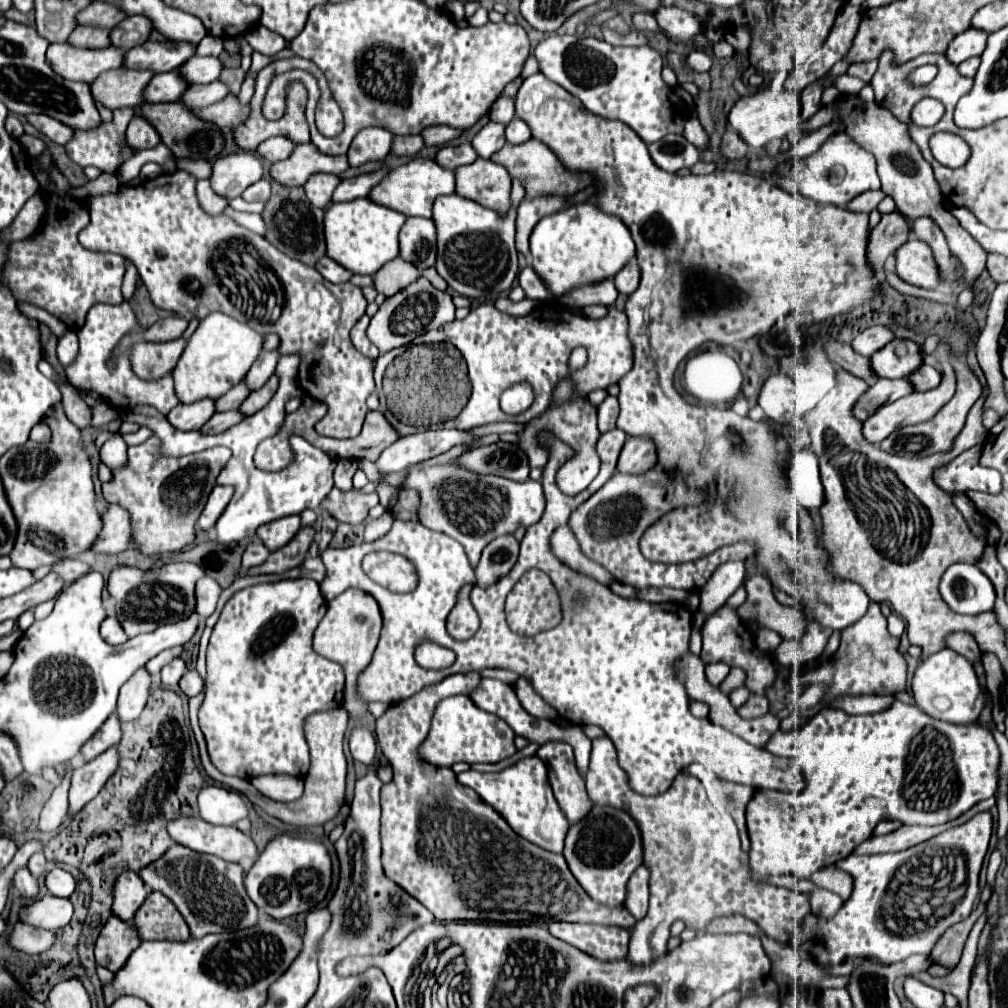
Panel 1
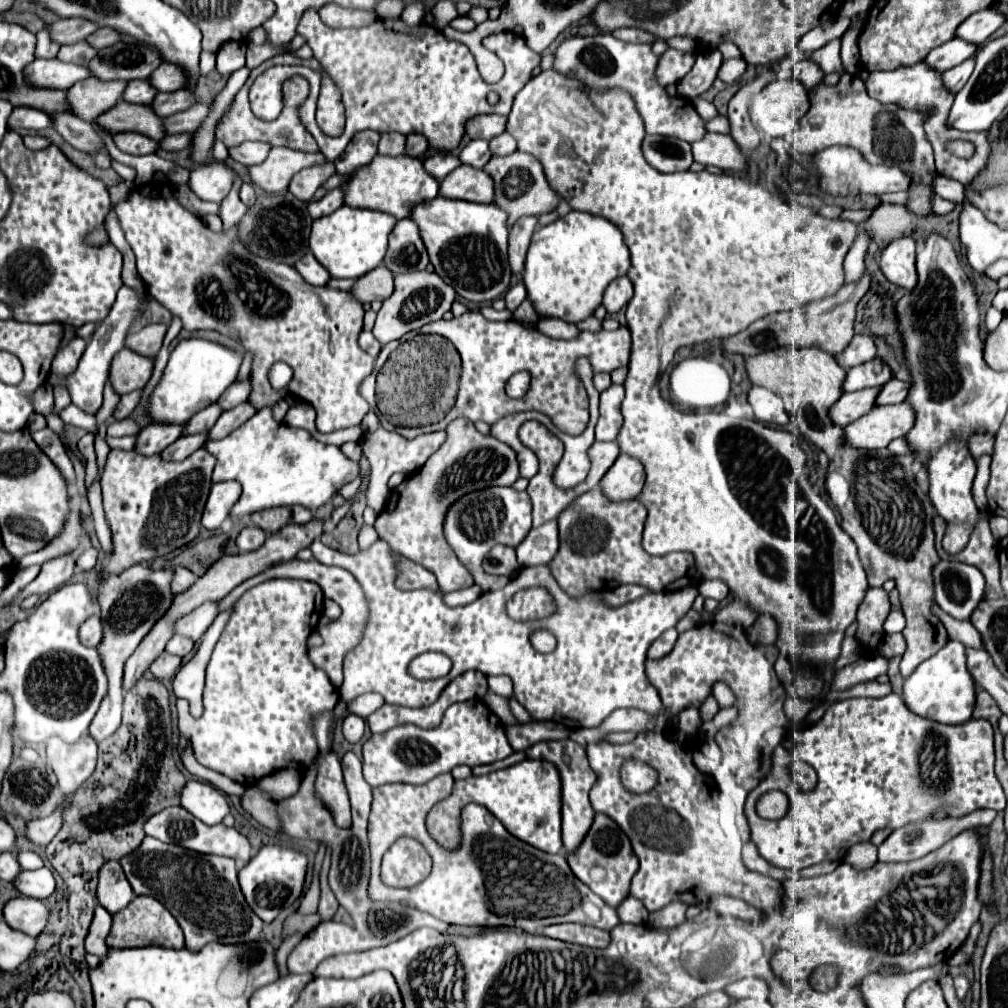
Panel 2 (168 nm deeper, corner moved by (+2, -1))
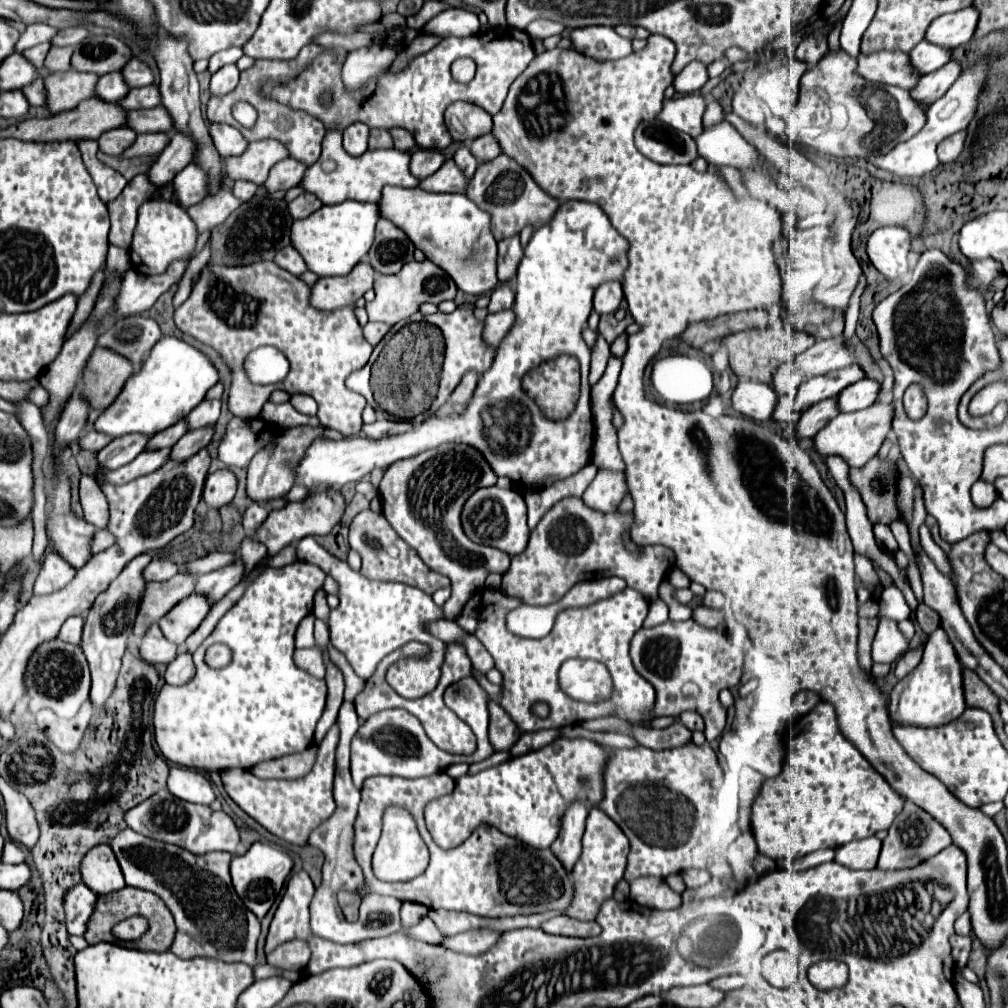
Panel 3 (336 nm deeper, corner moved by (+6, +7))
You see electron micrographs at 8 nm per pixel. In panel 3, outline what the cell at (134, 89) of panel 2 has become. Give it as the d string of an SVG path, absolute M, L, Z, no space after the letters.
M112 72L108 76L102 76L96 88L96 94L102 100L112 100L112 102L120 102L122 98L126 98L128 92L130 92L130 86L126 84L122 72Z

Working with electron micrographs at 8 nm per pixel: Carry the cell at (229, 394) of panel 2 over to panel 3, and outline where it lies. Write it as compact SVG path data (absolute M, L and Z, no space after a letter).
M202 400L186 418L190 422L190 430L192 428L202 428L204 424L214 424L220 416L220 406L222 402L216 400Z

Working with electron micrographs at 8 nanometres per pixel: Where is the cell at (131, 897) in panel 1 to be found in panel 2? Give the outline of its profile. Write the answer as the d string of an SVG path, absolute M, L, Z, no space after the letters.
M108 860L108 864L104 864L100 868L96 896L98 896L98 902L110 914L116 914L118 910L126 908L132 902L132 898L136 896L132 892L132 886L128 884L118 860Z

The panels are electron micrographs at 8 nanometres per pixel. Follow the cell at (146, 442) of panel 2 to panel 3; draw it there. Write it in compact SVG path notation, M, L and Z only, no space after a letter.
M126 434L114 438L106 448L100 450L98 462L108 470L116 470L128 462L132 462L140 452L144 452L150 436L148 434Z

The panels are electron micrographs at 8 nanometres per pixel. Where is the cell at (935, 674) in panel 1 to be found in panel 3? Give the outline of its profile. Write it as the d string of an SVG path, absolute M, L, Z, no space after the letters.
M938 626L926 642L920 664L906 678L902 678L890 692L888 712L896 722L906 722L914 726L940 726L956 720L964 710L966 702L962 684L962 664L944 628Z

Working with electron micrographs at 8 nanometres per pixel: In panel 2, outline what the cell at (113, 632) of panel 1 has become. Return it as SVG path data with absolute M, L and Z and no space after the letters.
M90 616L84 624L80 624L80 642L88 646L98 646L102 640L102 624L98 616Z

